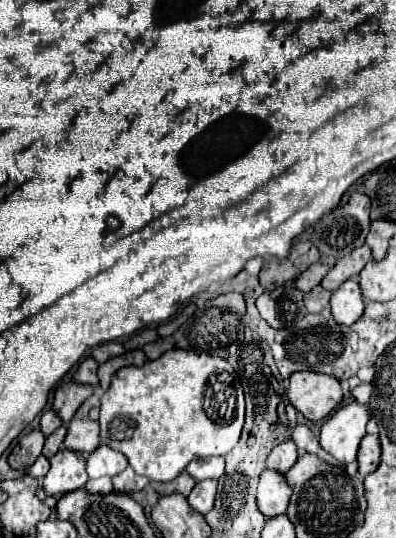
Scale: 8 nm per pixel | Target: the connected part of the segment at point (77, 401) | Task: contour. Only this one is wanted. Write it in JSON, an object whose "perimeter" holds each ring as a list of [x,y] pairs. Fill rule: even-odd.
{"perimeter":[[[61,383],[55,389],[55,399],[53,399],[53,411],[59,415],[59,419],[63,421],[63,425],[67,425],[71,421],[71,417],[75,415],[75,411],[79,409],[79,405],[93,395],[91,385],[79,385],[79,383]]]}

